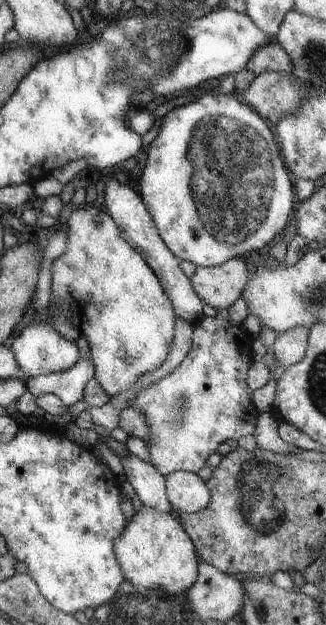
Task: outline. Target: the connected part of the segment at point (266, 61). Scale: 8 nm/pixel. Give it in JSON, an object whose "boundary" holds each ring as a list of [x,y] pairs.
{"boundary":[[[276,42],[263,45],[250,59],[246,70],[256,76],[274,71],[277,73],[292,73],[292,63],[285,50]]]}

